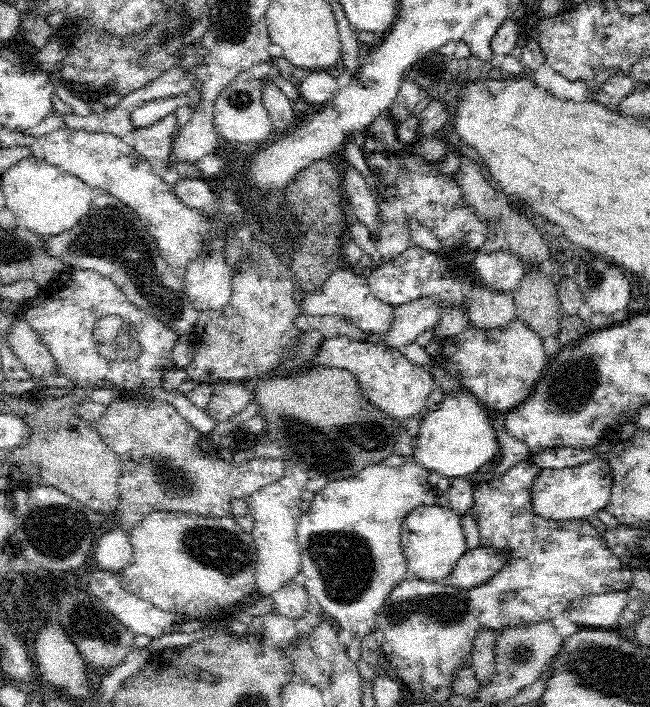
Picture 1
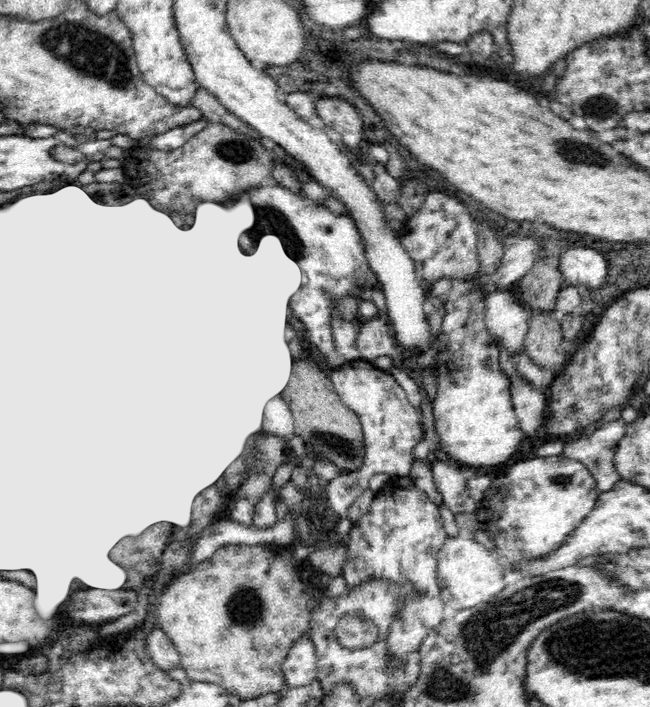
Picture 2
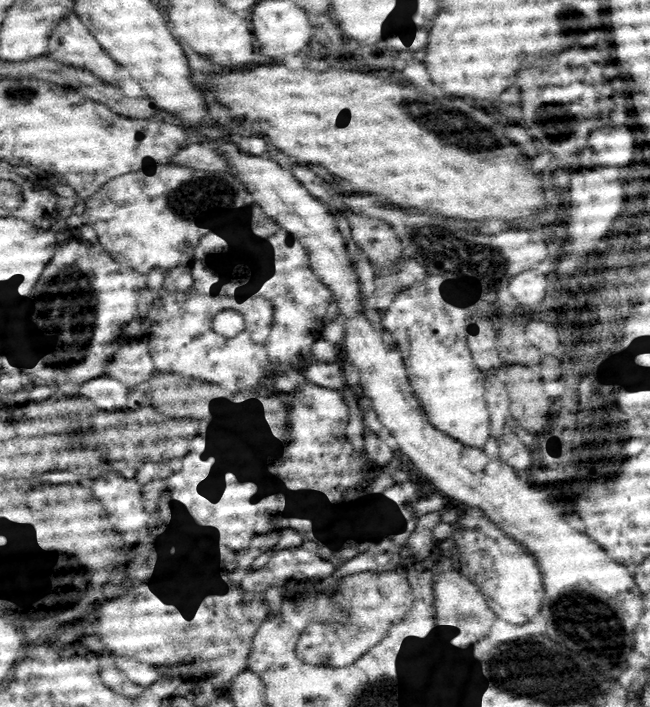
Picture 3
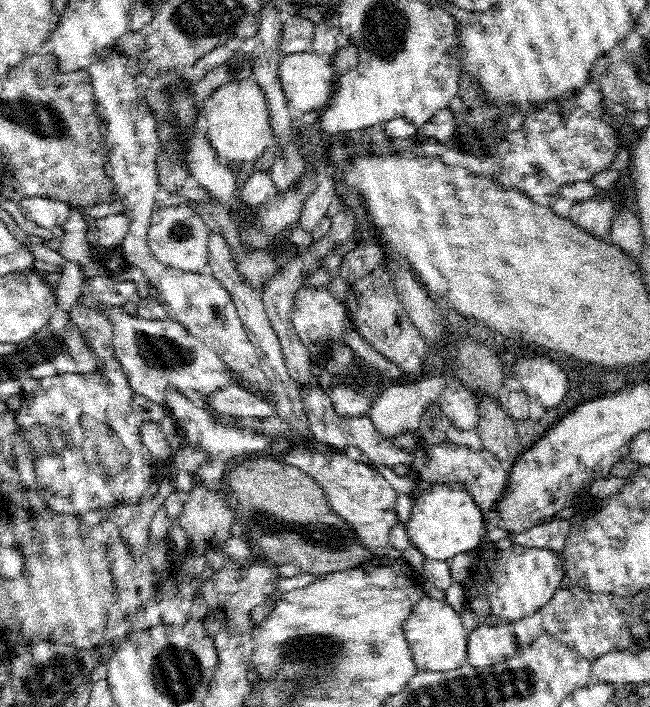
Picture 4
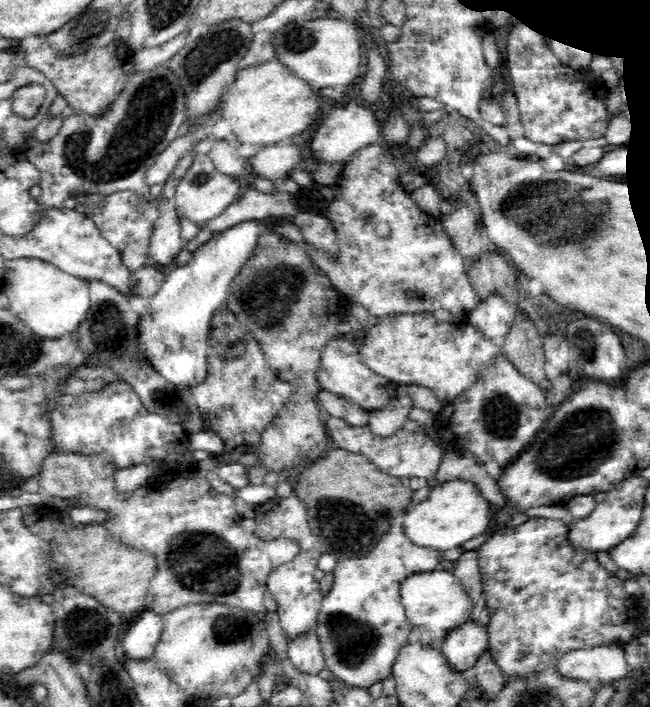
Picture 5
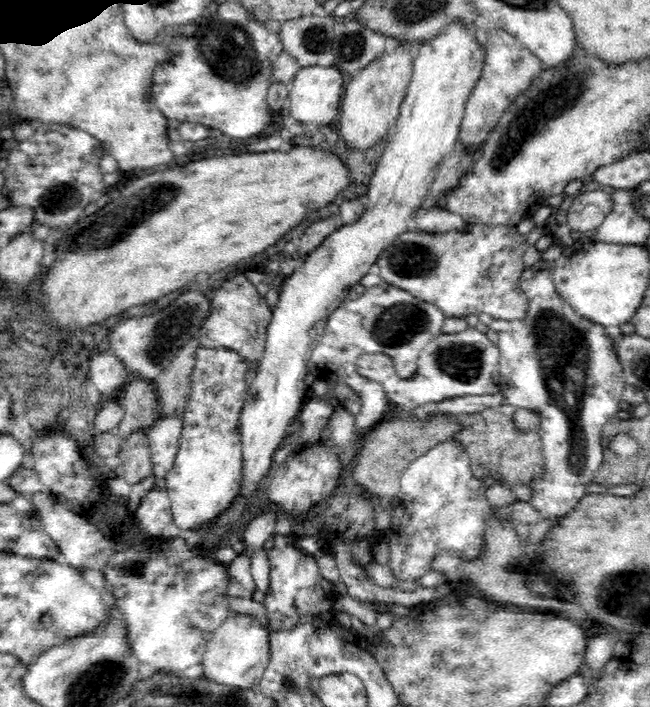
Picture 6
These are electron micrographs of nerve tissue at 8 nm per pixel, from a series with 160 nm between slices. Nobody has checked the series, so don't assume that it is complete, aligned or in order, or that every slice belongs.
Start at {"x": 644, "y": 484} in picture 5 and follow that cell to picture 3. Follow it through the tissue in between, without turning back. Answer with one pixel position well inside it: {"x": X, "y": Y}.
{"x": 509, "y": 576}

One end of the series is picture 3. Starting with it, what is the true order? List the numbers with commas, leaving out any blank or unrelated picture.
3, 6, 2, 4, 1, 5

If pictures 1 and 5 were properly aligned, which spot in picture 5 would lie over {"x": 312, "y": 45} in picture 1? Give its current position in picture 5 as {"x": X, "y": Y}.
{"x": 272, "y": 114}

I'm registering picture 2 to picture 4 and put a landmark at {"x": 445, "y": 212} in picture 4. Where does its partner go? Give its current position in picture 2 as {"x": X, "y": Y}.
{"x": 508, "y": 139}

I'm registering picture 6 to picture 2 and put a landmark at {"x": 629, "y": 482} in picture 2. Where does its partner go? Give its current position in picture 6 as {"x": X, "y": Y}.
{"x": 58, "y": 577}

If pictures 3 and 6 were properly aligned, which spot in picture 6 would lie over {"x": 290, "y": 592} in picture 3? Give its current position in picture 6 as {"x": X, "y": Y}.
{"x": 363, "y": 643}

